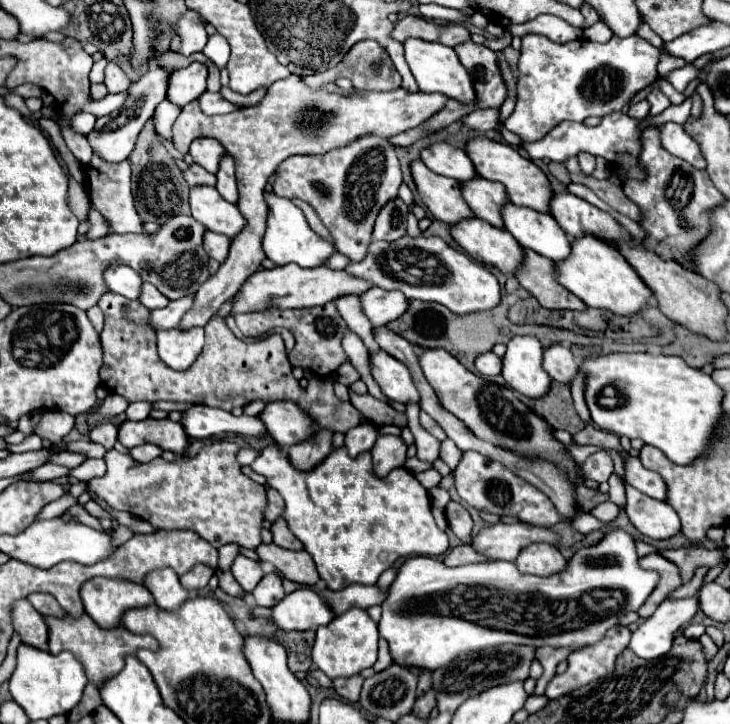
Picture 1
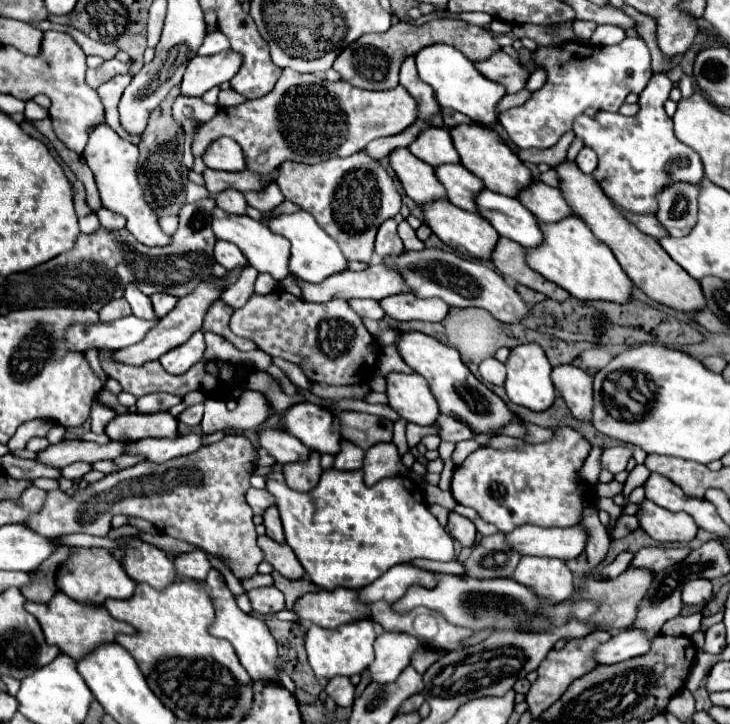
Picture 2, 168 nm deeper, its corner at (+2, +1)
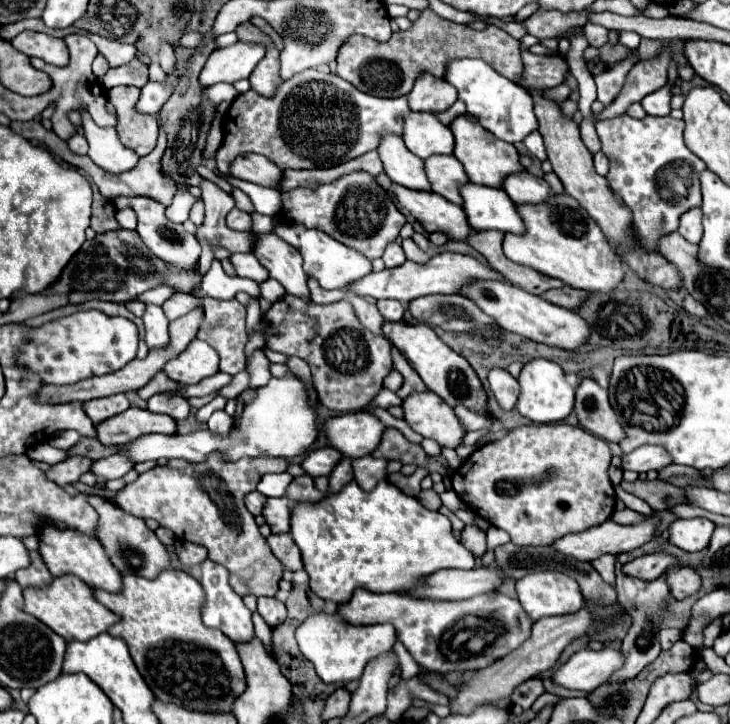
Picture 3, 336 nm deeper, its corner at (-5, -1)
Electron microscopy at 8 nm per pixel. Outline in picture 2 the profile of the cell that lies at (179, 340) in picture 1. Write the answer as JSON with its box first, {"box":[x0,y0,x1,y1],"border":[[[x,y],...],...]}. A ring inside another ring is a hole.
{"box":[158,331,206,375],"border":[[[196,331],[186,343],[182,343],[180,347],[170,349],[168,353],[164,353],[158,361],[162,363],[162,367],[172,373],[172,375],[182,375],[186,373],[194,363],[198,363],[204,355],[206,343],[204,343],[204,335],[202,331]]]}

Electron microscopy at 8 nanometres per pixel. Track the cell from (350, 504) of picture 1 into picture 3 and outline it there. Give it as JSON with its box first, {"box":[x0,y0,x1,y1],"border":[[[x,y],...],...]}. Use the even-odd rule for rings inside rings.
{"box":[291,481,475,603],"border":[[[353,481],[335,495],[327,495],[319,503],[297,503],[291,511],[291,535],[301,549],[305,571],[311,579],[311,591],[333,603],[347,603],[355,589],[373,593],[411,591],[423,577],[439,569],[473,569],[475,557],[465,549],[451,531],[451,521],[439,511],[425,509],[415,497],[401,493],[389,481],[379,481],[369,493],[361,491]]]}

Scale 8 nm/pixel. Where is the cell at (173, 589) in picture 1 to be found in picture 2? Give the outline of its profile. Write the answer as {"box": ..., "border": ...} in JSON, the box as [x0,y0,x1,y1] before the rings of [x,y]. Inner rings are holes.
{"box":[122,537,176,591],"border":[[[134,537],[122,549],[124,569],[136,583],[148,583],[150,587],[160,591],[176,581],[174,561],[154,545]]]}

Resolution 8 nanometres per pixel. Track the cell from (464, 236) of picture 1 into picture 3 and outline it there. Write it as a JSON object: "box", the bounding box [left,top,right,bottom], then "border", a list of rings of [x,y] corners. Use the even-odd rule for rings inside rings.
{"box":[391,183,471,239],"border":[[[397,183],[391,185],[391,191],[427,233],[441,231],[451,239],[465,239],[471,235],[471,227],[467,227],[467,217],[459,205],[447,203],[433,191],[411,191]]]}

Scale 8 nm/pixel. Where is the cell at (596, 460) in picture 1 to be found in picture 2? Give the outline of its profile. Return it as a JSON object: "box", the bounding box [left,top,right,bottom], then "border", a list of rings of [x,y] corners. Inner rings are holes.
{"box":[600,447,632,475],"border":[[[608,447],[600,457],[600,467],[616,475],[626,469],[626,463],[630,457],[632,457],[632,451],[628,447]]]}

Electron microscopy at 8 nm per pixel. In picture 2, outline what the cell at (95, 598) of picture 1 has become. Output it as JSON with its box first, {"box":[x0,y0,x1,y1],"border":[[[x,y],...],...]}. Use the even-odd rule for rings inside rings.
{"box":[56,549,136,605],"border":[[[74,549],[72,557],[64,561],[60,577],[56,577],[60,591],[80,601],[84,605],[104,605],[108,599],[130,599],[136,591],[136,581],[132,581],[118,561],[112,561],[106,549]]]}

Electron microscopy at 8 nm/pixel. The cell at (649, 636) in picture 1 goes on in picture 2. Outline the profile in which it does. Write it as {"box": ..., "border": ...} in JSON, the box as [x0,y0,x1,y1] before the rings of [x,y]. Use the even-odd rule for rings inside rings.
{"box":[596,627,658,665],"border":[[[638,627],[622,629],[608,643],[604,643],[604,645],[600,645],[596,649],[596,663],[598,665],[612,665],[612,663],[632,659],[636,655],[644,655],[644,653],[648,653],[652,649],[652,641],[656,637],[658,635],[648,637],[648,633],[644,633]]]}

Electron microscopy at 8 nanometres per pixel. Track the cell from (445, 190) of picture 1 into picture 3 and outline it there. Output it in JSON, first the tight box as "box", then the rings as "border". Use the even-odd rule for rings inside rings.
{"box":[377,133,431,191],"border":[[[381,133],[377,153],[379,153],[383,169],[391,181],[395,181],[407,189],[415,189],[415,191],[431,189],[427,183],[427,175],[423,171],[423,161],[405,147],[405,143],[399,135]]]}

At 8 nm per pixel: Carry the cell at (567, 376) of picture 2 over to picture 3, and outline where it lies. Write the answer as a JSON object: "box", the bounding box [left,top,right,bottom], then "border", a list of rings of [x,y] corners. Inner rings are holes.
{"box":[575,379,625,443],"border":[[[583,379],[577,387],[575,415],[579,425],[595,437],[611,443],[619,443],[625,437],[625,431],[611,409],[607,389],[599,387],[593,379]]]}

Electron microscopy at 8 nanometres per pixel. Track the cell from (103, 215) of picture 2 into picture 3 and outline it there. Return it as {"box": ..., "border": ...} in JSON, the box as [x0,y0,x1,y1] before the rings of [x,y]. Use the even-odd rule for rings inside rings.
{"box":[117,207,137,229],"border":[[[131,207],[121,209],[121,211],[117,213],[117,219],[119,219],[119,225],[121,225],[121,227],[125,227],[125,229],[135,229],[137,219],[135,219],[135,211],[133,211]]]}

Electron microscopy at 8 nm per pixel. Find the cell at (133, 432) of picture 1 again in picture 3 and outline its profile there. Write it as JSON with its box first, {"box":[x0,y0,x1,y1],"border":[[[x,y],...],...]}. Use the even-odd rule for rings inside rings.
{"box":[95,407,177,445],"border":[[[129,407],[127,411],[115,415],[113,419],[97,423],[95,431],[97,439],[103,445],[125,445],[141,435],[151,435],[151,433],[173,435],[177,431],[177,423],[167,415],[151,413],[139,407]]]}

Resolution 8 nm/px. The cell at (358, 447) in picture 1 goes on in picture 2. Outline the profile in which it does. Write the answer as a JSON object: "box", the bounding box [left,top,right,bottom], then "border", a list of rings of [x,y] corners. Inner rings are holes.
{"box":[334,439,364,471],"border":[[[344,439],[344,441],[340,443],[340,453],[336,455],[334,467],[344,469],[344,471],[346,471],[346,469],[352,471],[352,469],[360,469],[362,463],[364,463],[364,449],[358,447],[356,443]]]}

